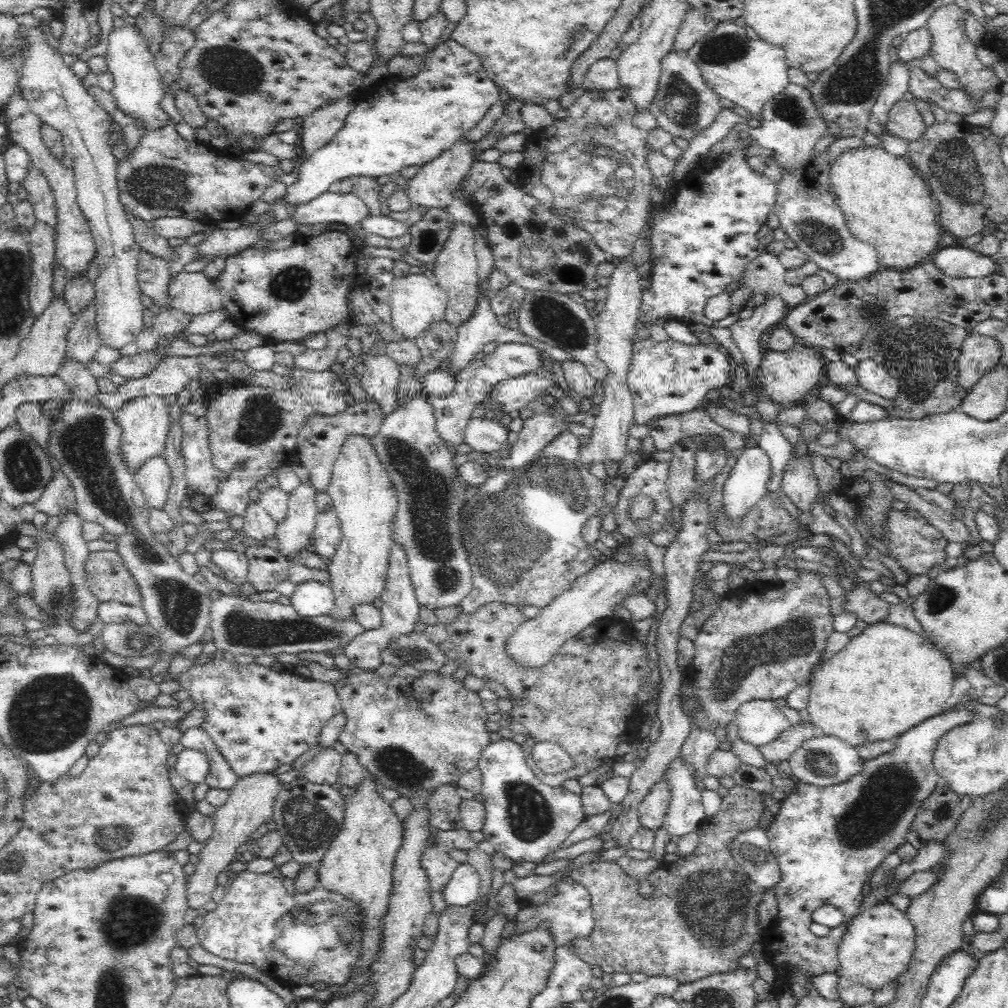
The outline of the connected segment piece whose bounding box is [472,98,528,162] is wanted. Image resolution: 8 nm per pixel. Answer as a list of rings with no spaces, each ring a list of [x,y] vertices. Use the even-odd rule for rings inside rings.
[[[510,98],[507,105],[504,106],[503,114],[495,122],[490,132],[482,137],[472,152],[472,161],[479,161],[479,154],[492,148],[502,136],[510,136],[510,134],[522,133],[527,124],[521,117],[521,108],[528,102],[514,101]]]

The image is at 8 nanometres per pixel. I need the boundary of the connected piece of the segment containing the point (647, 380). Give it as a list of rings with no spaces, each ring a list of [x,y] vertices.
[[[648,337],[635,342],[632,353],[628,386],[633,396],[633,422],[636,424],[646,425],[660,416],[700,409],[706,394],[714,388],[722,391],[734,374],[724,350],[701,343],[684,345],[671,339],[657,342]]]

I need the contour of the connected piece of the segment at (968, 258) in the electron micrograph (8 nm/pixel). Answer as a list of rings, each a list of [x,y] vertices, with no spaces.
[[[960,245],[938,249],[931,260],[945,276],[954,279],[983,278],[999,272],[992,257]]]

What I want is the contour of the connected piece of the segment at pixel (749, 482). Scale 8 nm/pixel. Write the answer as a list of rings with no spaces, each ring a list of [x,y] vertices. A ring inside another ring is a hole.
[[[760,446],[746,448],[736,459],[722,490],[723,513],[728,520],[740,520],[766,497],[770,463]]]

